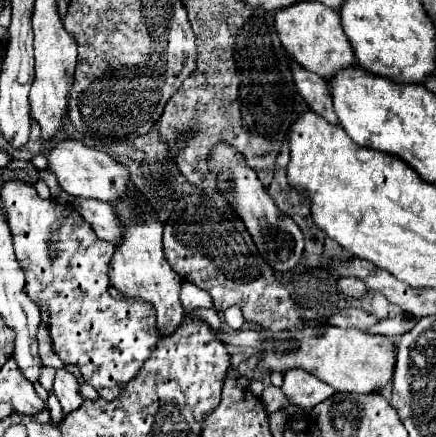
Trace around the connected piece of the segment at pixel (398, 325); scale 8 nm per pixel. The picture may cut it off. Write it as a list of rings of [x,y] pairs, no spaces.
[[[399,315],[399,317],[393,317],[393,319],[385,319],[385,321],[379,321],[377,325],[373,325],[367,333],[373,333],[373,335],[391,335],[391,337],[399,337],[407,331],[411,331],[415,327],[417,319],[411,317],[411,315]]]

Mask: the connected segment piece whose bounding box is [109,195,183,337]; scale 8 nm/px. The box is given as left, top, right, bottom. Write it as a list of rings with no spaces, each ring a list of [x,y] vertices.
[[[131,195],[123,197],[115,209],[119,219],[125,225],[125,233],[121,239],[121,245],[117,247],[111,269],[109,269],[109,279],[115,289],[119,289],[127,299],[135,301],[145,301],[153,305],[155,317],[157,317],[157,329],[159,335],[171,335],[183,321],[183,307],[179,301],[179,291],[183,279],[171,269],[163,255],[163,223],[155,213],[139,213],[133,209]]]

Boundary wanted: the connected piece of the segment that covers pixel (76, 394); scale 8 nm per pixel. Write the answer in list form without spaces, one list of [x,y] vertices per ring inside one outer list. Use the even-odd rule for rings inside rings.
[[[57,369],[55,375],[55,383],[53,383],[53,393],[57,395],[63,415],[79,409],[79,405],[83,405],[83,395],[79,391],[79,383],[75,379],[73,373],[69,373],[67,369]]]

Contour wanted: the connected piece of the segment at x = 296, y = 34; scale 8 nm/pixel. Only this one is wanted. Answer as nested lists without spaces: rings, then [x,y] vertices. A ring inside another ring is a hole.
[[[299,1],[291,7],[279,9],[275,13],[275,29],[279,33],[283,47],[287,49],[287,55],[299,61],[303,69],[311,69],[311,73],[319,73],[319,77],[323,79],[331,79],[341,69],[355,65],[355,53],[341,27],[339,11],[329,9],[323,3]]]

